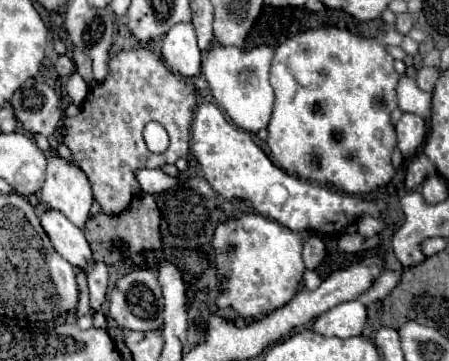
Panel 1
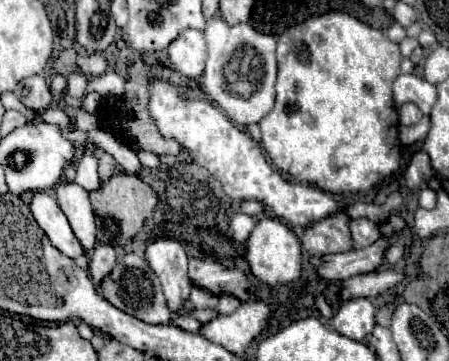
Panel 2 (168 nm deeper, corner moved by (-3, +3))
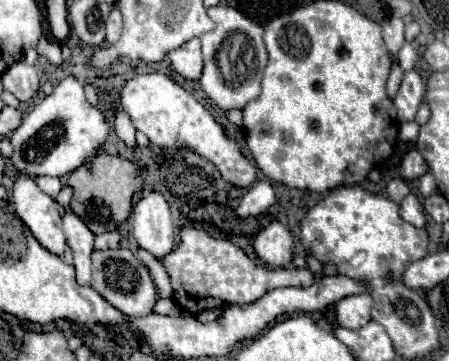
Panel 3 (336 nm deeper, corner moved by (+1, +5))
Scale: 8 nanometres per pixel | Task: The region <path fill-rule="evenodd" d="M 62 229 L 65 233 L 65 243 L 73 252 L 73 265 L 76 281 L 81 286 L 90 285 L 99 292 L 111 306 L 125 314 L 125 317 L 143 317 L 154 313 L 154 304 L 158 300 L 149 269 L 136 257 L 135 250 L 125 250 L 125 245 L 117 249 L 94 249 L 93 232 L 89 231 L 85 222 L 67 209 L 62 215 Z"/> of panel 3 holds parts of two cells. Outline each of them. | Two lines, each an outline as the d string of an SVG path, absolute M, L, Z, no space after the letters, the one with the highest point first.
M67 209L62 215L62 229L65 233L65 243L73 252L73 265L76 281L81 286L90 285L92 280L91 255L94 250L93 232L89 231L85 222Z
M125 245L117 249L94 249L91 255L92 280L90 286L99 292L111 306L125 314L125 317L143 317L154 313L154 304L158 300L149 269L136 257L135 250L125 250Z

